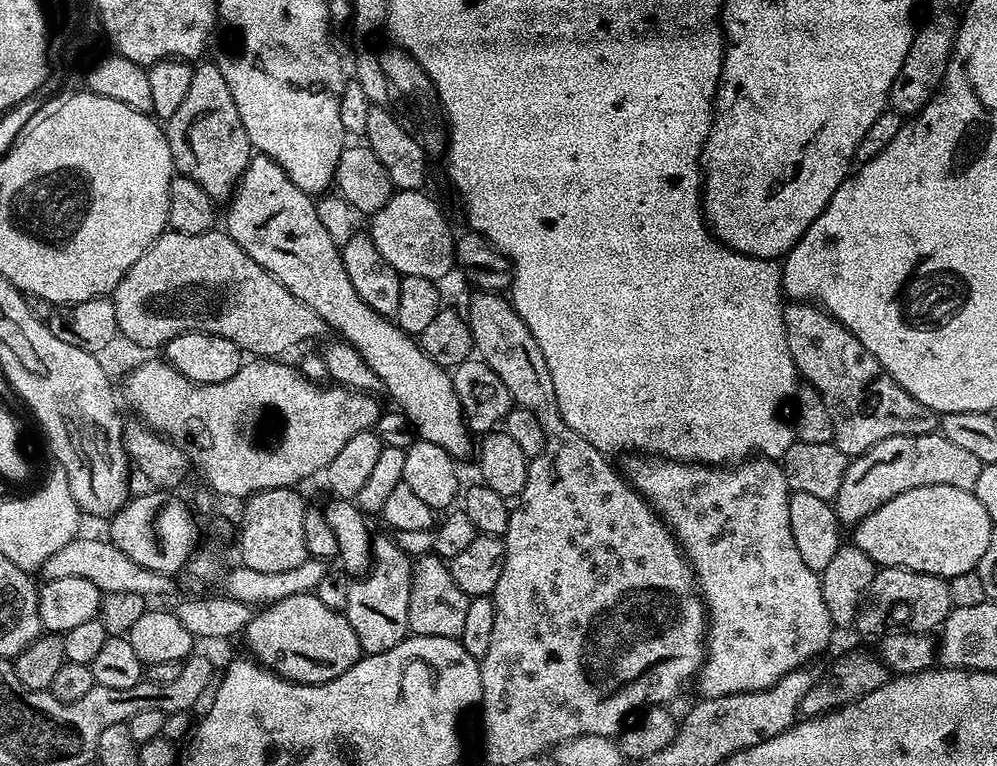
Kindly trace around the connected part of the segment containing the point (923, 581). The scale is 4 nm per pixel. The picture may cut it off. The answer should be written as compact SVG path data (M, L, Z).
M880 568L874 582L870 582L868 594L856 615L854 628L862 635L873 638L897 630L928 634L943 625L952 609L948 580L945 577L915 572L909 568Z

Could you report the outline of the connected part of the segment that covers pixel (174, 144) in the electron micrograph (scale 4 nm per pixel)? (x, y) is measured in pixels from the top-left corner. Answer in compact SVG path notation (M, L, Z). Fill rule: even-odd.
M214 62L199 64L192 70L190 94L186 94L182 106L166 121L172 166L179 175L198 182L213 202L227 201L244 177L254 149L242 118L238 118L238 106L234 106L234 94L230 94L222 70Z

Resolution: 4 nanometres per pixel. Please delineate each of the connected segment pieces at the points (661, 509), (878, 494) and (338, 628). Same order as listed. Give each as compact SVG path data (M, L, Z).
M632 454L622 467L623 475L632 487L640 491L640 495L652 505L669 532L676 538L676 543L684 549L693 572L696 574L698 591L706 605L706 655L704 663L700 665L698 681L700 680L701 697L718 698L722 695L742 694L743 692L757 692L774 686L786 674L796 668L803 668L832 640L834 625L830 618L830 610L826 610L826 602L822 602L822 586L817 572L810 570L806 562L798 555L798 548L794 546L794 536L790 534L790 506L788 498L790 489L786 482L783 467L772 458L749 458L735 466L713 466L710 464L683 464L680 460L666 460L653 458L647 454Z
M936 432L921 436L886 438L886 442L870 446L870 450L866 450L849 463L834 501L836 516L841 525L854 526L859 520L878 510L878 506L890 502L890 498L906 490L914 490L918 486L958 486L975 489L981 467L975 454L969 454L964 448L950 442L950 438Z
M310 592L294 594L294 598L282 598L282 602L261 607L244 627L243 640L252 651L249 652L251 659L295 684L330 682L350 670L362 655L358 634L354 634L354 626L350 626L347 615L322 606Z

